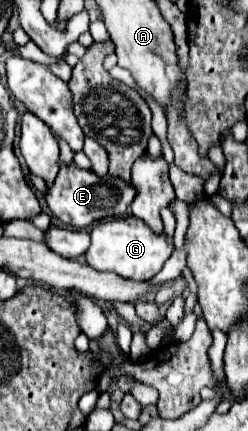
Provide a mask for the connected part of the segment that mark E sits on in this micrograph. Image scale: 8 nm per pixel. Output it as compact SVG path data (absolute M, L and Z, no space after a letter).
M61 163L59 175L53 185L49 185L47 191L47 205L55 213L57 219L61 219L67 225L73 225L77 229L85 229L93 223L97 223L103 217L119 217L125 215L125 207L131 205L135 199L135 187L133 183L125 183L123 179L115 179L111 175L97 177L93 171L79 169L75 165Z

